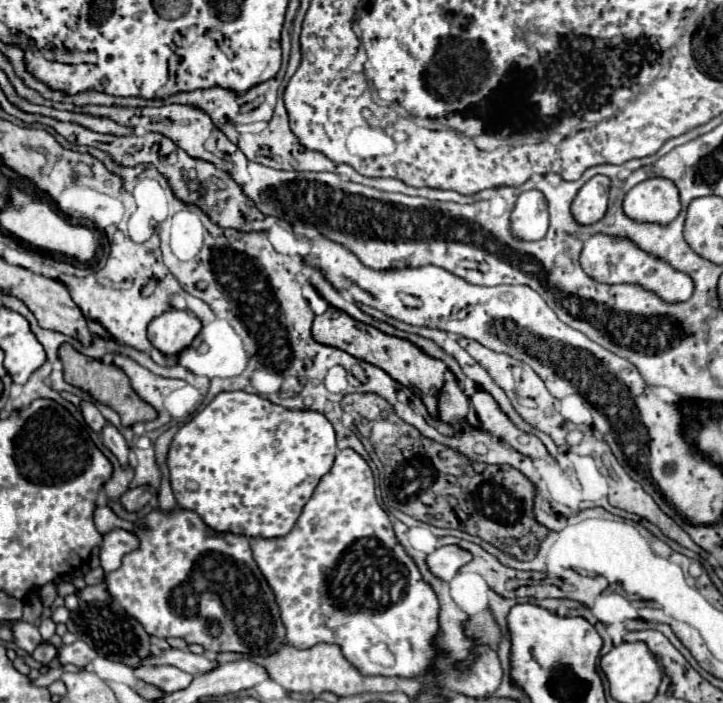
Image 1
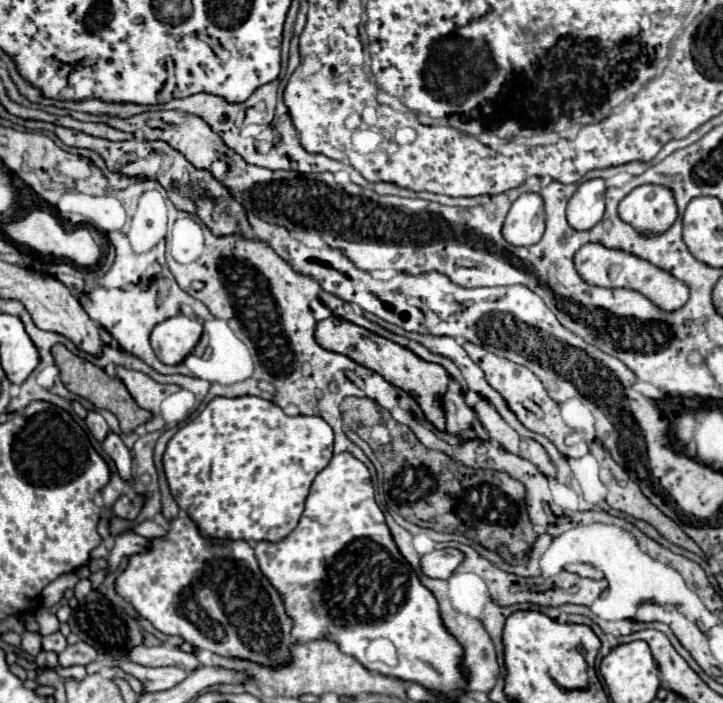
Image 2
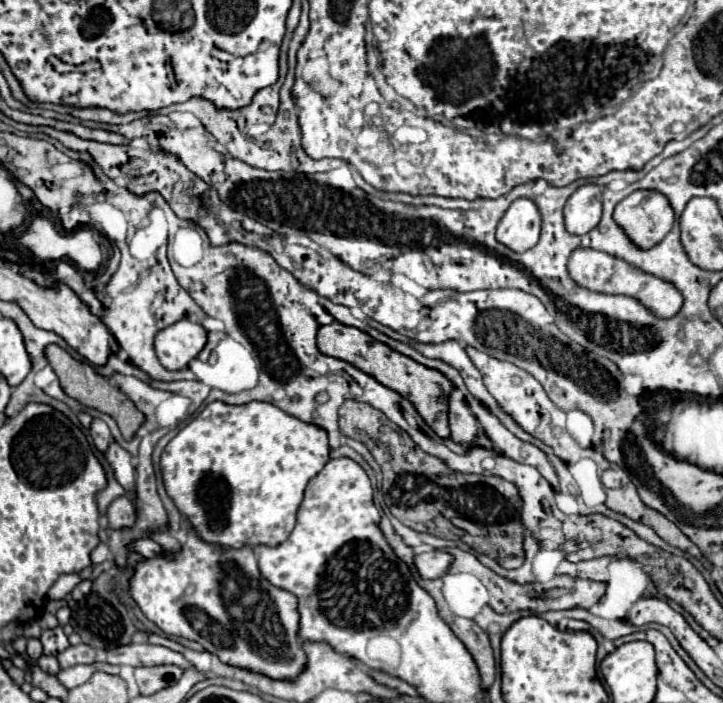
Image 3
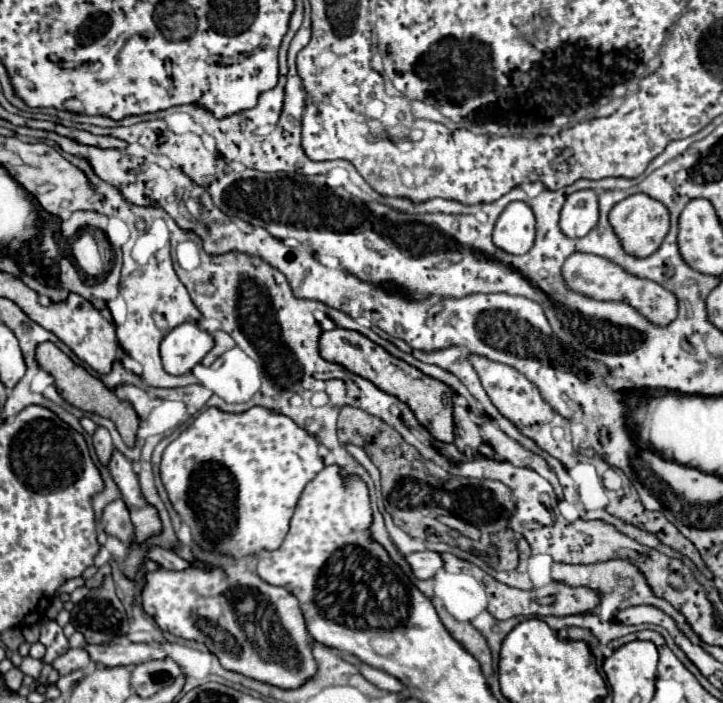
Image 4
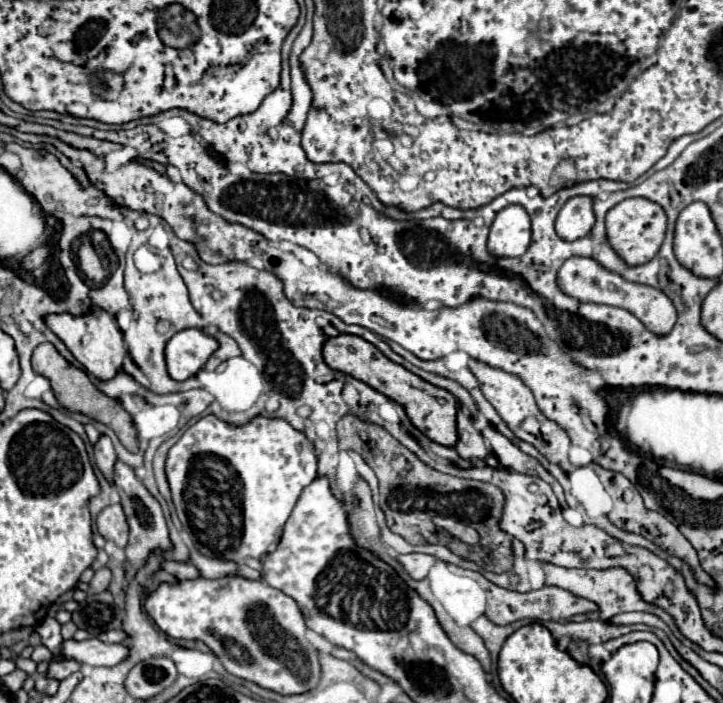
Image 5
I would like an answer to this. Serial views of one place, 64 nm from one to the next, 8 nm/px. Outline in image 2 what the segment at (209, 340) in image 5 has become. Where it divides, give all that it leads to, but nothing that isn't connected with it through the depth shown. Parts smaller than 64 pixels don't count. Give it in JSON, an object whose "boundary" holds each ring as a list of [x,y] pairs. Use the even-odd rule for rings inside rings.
{"boundary":[[[176,314],[156,324],[150,336],[150,344],[164,364],[178,364],[194,350],[200,336],[202,324],[198,320]]]}

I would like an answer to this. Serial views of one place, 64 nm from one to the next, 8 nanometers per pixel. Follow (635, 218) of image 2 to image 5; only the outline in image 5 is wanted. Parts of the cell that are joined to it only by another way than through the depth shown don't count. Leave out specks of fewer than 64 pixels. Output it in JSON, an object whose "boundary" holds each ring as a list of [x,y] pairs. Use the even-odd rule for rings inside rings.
{"boundary":[[[628,198],[616,204],[608,214],[606,214],[606,232],[610,244],[616,248],[616,252],[630,264],[646,264],[656,256],[660,250],[660,244],[664,242],[666,234],[666,212],[660,208],[660,204],[648,200],[648,198]]]}

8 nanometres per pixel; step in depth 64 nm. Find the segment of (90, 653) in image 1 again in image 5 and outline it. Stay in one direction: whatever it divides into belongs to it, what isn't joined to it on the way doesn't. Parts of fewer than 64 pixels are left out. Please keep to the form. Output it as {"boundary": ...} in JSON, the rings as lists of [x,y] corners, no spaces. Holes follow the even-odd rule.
{"boundary":[[[60,658],[60,660],[54,660],[50,664],[50,676],[54,676],[56,680],[64,680],[68,678],[70,674],[78,672],[82,668],[82,664],[78,660],[68,660],[68,658]]]}

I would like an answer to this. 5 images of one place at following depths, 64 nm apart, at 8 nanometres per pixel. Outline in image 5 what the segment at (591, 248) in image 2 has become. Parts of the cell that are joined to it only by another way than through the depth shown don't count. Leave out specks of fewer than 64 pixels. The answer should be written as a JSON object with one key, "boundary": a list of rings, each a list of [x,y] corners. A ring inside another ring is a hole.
{"boundary":[[[584,256],[568,258],[562,264],[562,268],[558,270],[558,284],[568,296],[574,296],[582,302],[610,304],[610,306],[620,306],[620,308],[630,310],[654,334],[668,334],[672,330],[672,326],[676,324],[676,308],[662,290],[646,286],[646,284],[630,282],[630,280],[622,278],[620,274],[606,270],[600,262],[596,262],[592,258],[584,258]]]}

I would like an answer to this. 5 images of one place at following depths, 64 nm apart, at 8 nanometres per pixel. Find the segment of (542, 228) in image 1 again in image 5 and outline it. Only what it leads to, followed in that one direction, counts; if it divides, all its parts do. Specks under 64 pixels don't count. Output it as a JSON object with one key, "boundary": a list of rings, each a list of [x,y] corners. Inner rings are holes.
{"boundary":[[[510,204],[498,212],[490,226],[488,248],[494,256],[516,258],[522,256],[532,240],[530,216],[520,204]]]}

